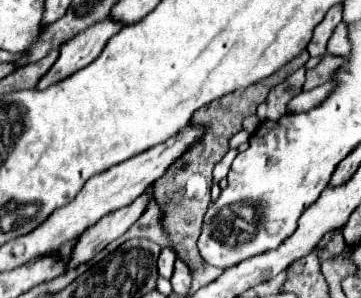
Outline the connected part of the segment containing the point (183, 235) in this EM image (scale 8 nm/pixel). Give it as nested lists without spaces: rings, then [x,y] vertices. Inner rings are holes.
[[[304,50],[296,60],[288,62],[288,64],[286,64],[284,68],[280,68],[276,74],[272,74],[272,76],[268,76],[268,78],[256,82],[256,84],[252,84],[250,88],[244,88],[244,90],[236,90],[236,92],[232,92],[232,94],[226,94],[226,96],[222,96],[222,98],[210,102],[208,106],[200,108],[200,110],[192,116],[192,122],[202,124],[202,126],[208,128],[206,138],[204,138],[200,144],[196,144],[192,150],[188,150],[180,160],[176,160],[176,164],[172,164],[172,168],[168,168],[168,172],[166,172],[160,180],[156,180],[156,182],[152,184],[154,200],[160,204],[160,208],[162,208],[162,212],[164,212],[164,230],[168,232],[168,238],[170,238],[170,242],[174,244],[174,248],[176,248],[180,260],[188,262],[190,266],[202,266],[202,260],[200,260],[200,254],[198,254],[198,248],[196,248],[196,240],[198,240],[200,230],[202,230],[202,218],[204,218],[204,214],[206,214],[206,210],[208,210],[208,204],[210,204],[210,192],[208,192],[208,188],[210,188],[210,182],[212,182],[212,168],[214,168],[214,166],[224,158],[224,154],[228,152],[228,140],[230,140],[236,132],[242,130],[242,114],[244,114],[244,118],[250,116],[250,114],[256,114],[256,106],[258,106],[260,102],[264,102],[264,98],[268,96],[268,92],[270,92],[276,84],[284,82],[292,72],[296,72],[298,68],[302,68],[302,66],[306,64],[308,58],[310,58],[308,52]],[[196,174],[206,178],[208,188],[206,188],[204,194],[202,194],[202,192],[198,192],[198,194],[188,194],[188,192],[186,192],[186,186],[188,186],[190,178],[196,176]]]

